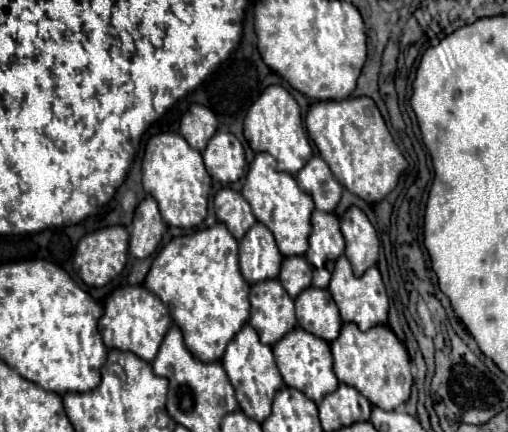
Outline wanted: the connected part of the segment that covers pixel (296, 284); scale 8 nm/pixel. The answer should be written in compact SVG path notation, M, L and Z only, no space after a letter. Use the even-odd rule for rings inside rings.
M286 257L278 275L280 283L284 283L284 289L288 295L296 297L300 291L312 285L312 265L304 257Z

